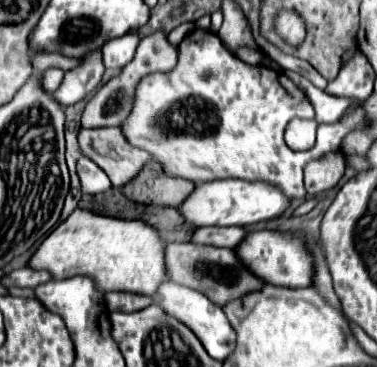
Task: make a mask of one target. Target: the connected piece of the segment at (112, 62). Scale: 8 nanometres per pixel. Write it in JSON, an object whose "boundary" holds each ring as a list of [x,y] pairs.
{"boundary":[[[130,32],[126,36],[114,38],[108,44],[104,44],[104,48],[102,48],[102,62],[104,62],[104,66],[106,68],[124,68],[134,58],[138,40],[140,40],[138,34]]]}

